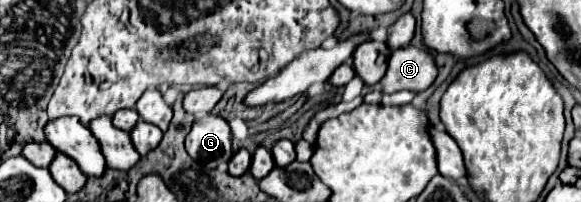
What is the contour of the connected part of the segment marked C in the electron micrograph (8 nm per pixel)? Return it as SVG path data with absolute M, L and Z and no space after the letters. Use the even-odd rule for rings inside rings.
M405 46L389 56L387 74L381 78L381 92L393 94L399 90L423 92L437 76L437 66L429 50Z

